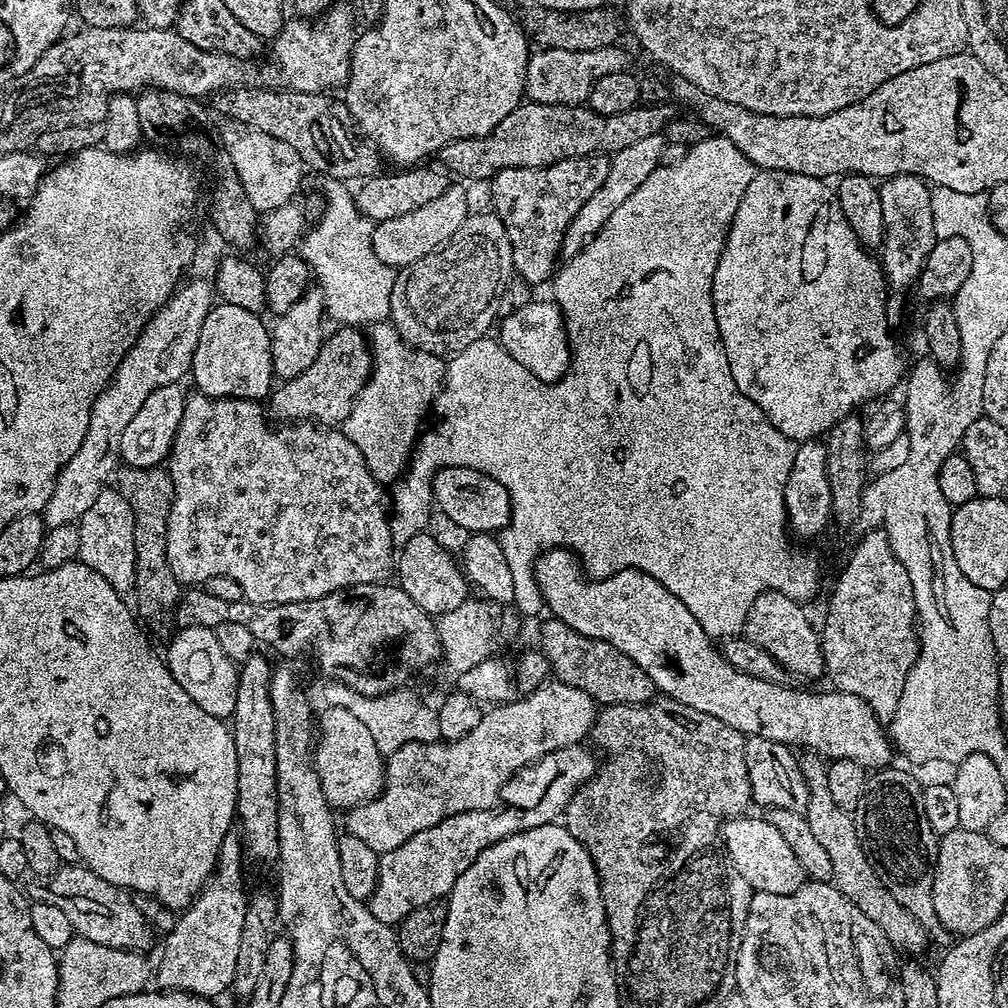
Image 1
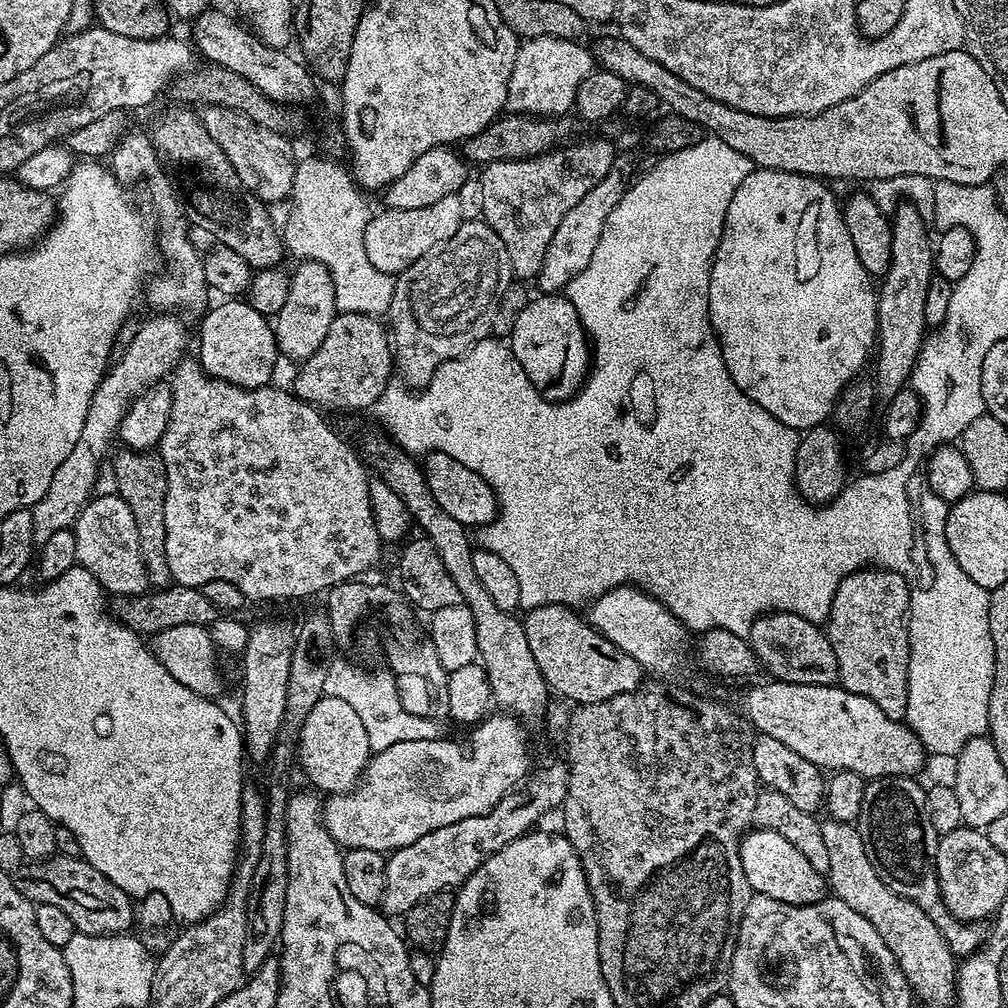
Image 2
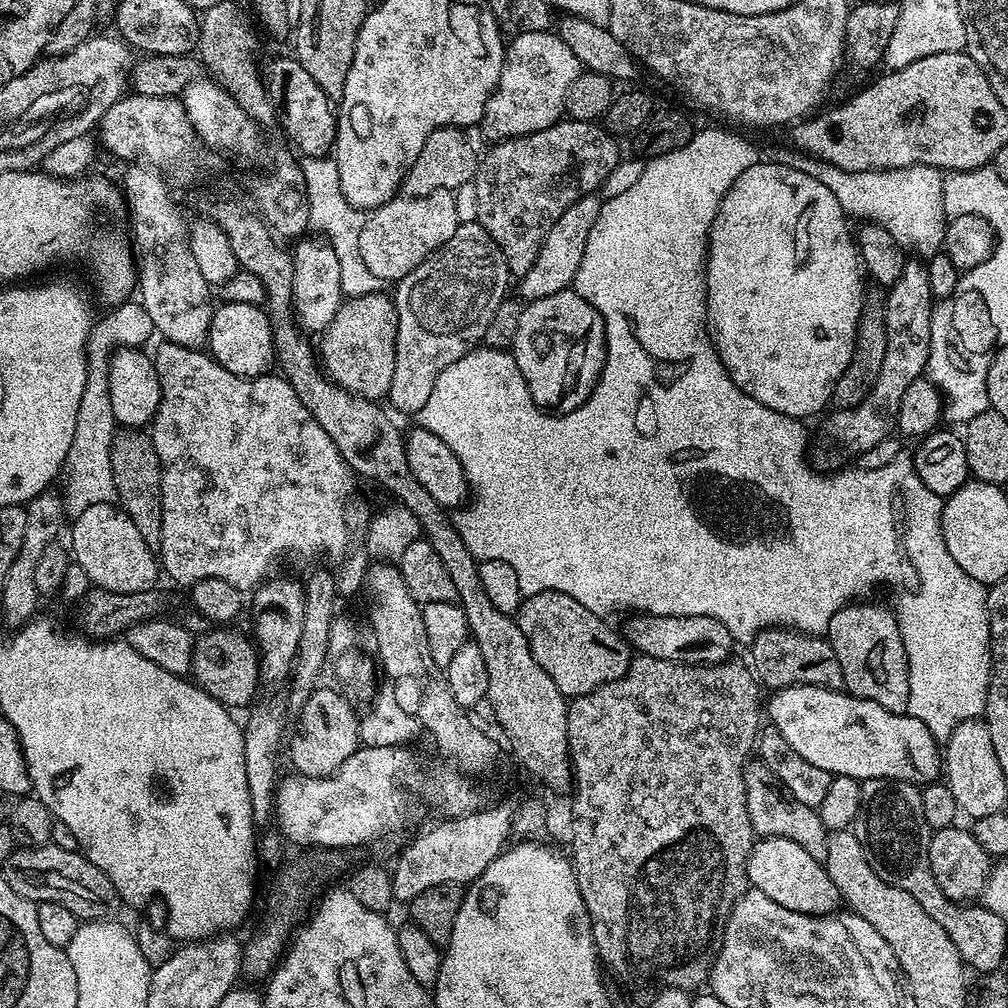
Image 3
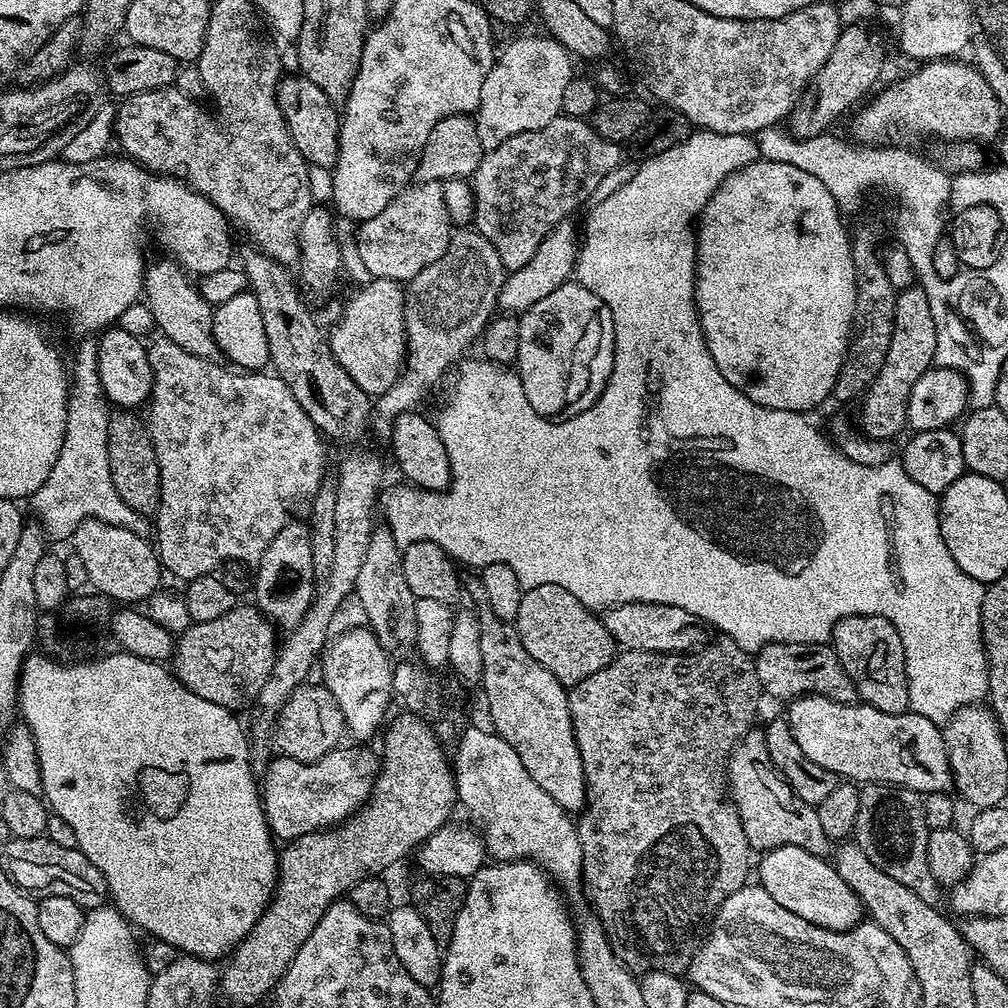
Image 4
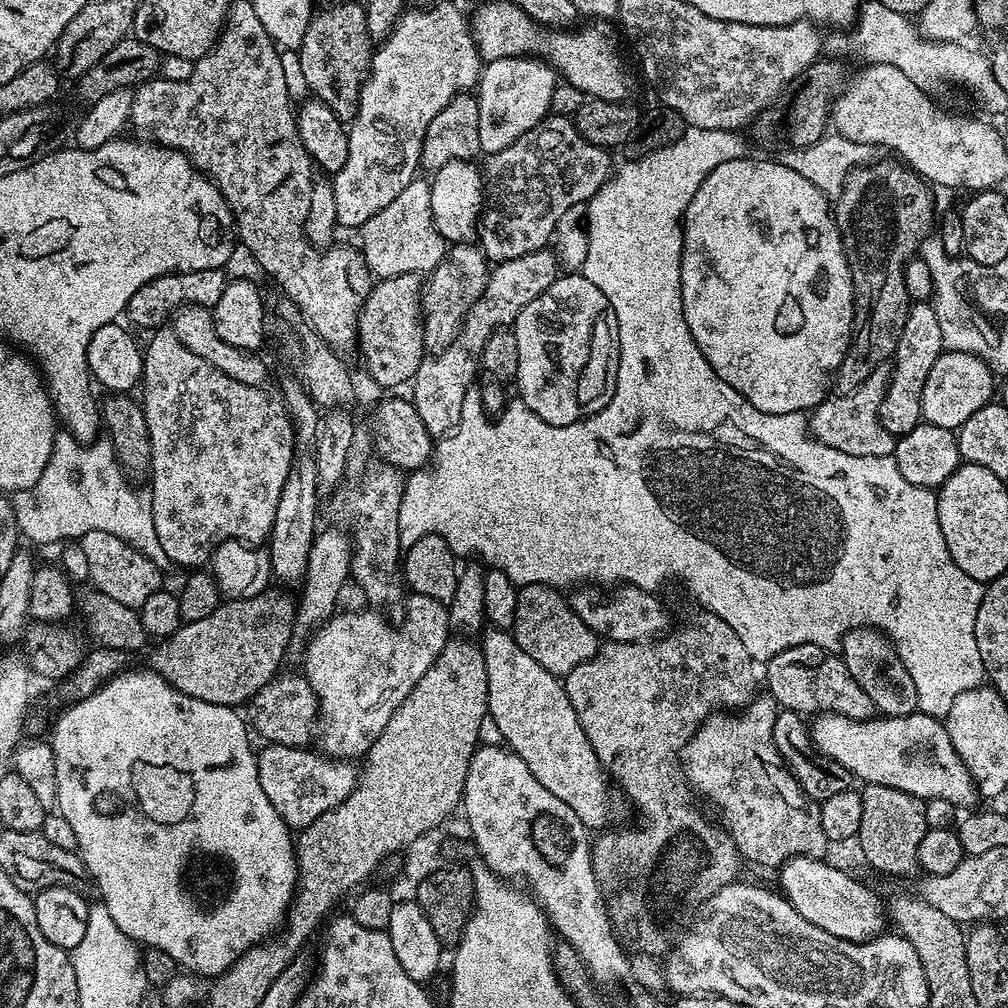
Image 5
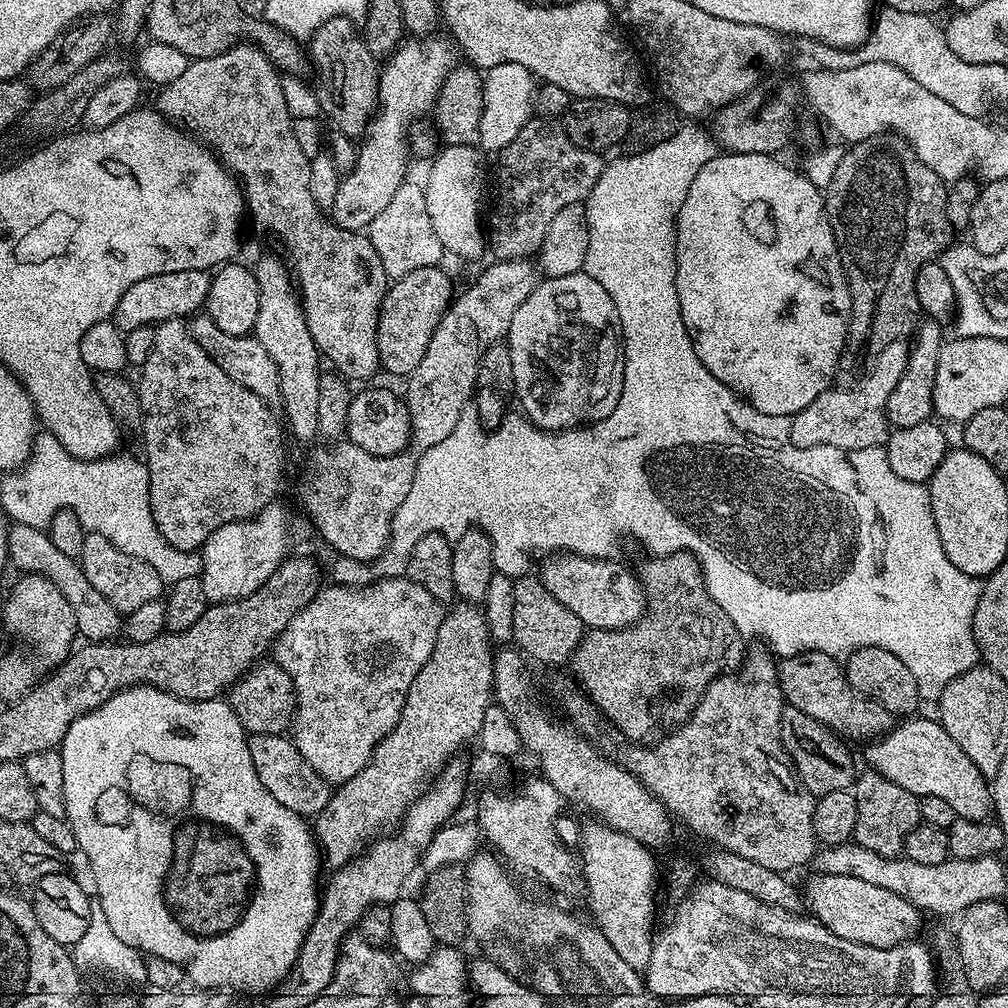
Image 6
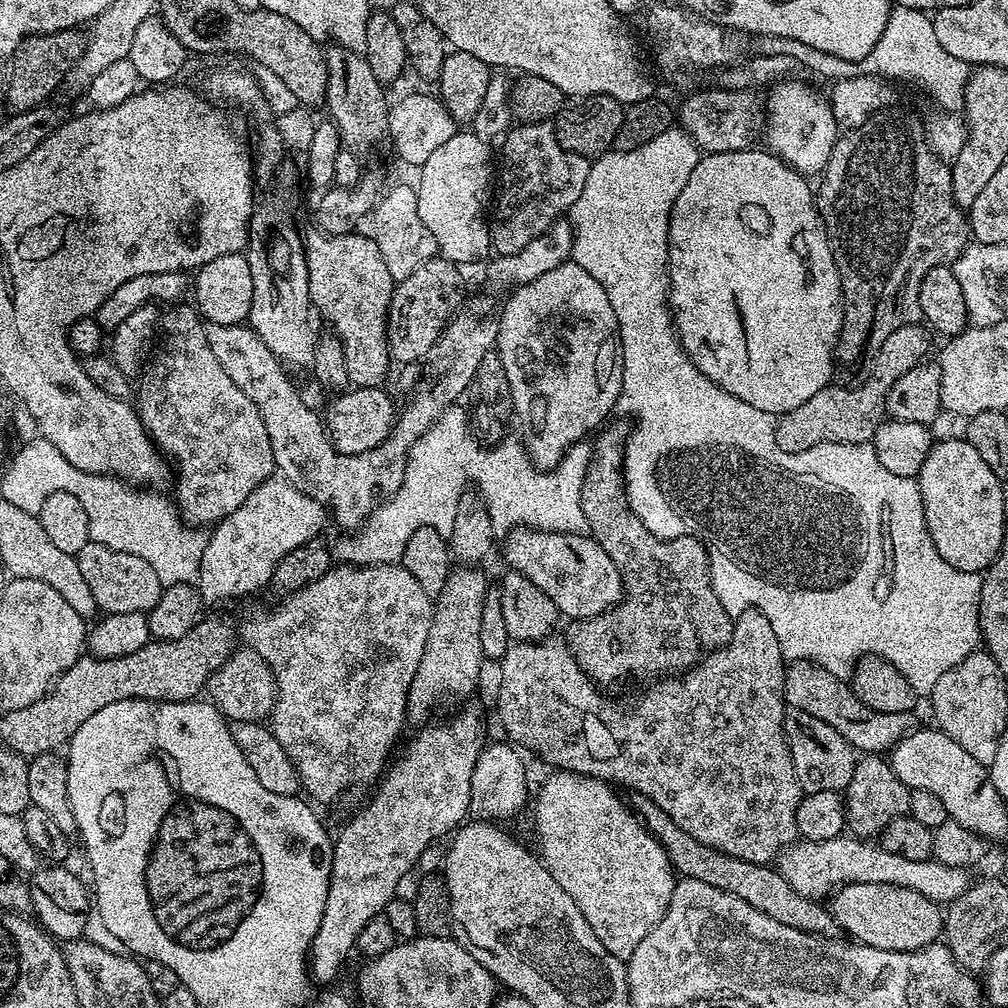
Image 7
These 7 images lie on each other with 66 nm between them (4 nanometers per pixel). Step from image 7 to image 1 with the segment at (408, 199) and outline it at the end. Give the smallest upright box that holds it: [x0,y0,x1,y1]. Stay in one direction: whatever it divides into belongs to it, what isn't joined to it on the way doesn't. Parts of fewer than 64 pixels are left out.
[373,183,470,270]

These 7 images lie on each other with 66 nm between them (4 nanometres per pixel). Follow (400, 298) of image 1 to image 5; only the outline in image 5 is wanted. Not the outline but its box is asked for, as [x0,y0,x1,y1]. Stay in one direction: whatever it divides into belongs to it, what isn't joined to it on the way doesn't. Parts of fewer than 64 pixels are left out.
[420,242,490,353]

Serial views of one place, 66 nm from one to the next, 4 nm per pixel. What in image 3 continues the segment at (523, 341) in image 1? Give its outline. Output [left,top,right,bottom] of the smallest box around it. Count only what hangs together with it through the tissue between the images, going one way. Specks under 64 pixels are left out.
[510,290,604,414]

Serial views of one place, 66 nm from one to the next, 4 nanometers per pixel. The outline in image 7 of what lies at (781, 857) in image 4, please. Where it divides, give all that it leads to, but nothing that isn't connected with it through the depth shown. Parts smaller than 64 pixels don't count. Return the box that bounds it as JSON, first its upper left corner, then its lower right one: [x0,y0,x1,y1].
[830,884,945,952]

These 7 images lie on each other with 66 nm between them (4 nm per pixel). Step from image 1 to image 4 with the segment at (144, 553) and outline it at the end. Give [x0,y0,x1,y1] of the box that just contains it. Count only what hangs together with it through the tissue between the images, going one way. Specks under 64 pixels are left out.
[108,410,160,518]

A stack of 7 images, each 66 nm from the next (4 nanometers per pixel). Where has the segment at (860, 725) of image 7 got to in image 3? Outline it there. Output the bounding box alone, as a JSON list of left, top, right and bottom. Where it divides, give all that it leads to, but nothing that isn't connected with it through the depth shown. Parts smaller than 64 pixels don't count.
[750,628,844,690]

